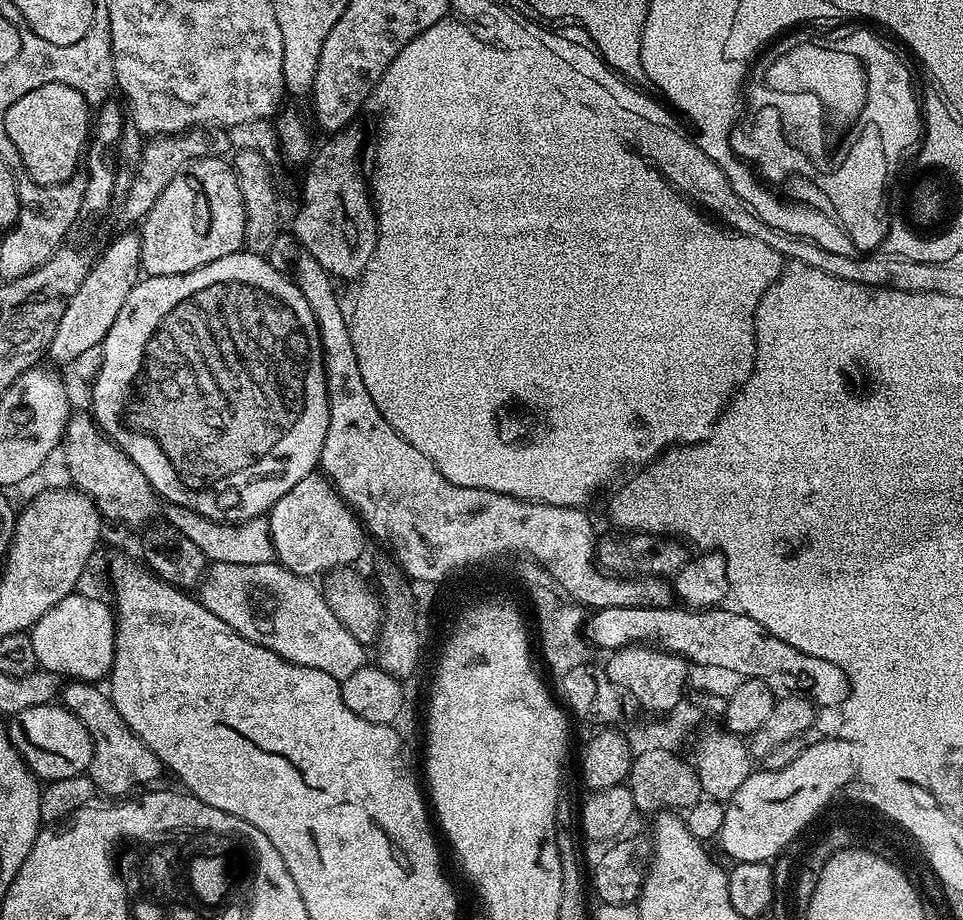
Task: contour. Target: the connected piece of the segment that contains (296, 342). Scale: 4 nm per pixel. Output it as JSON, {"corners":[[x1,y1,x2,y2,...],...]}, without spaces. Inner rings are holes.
{"corners":[[241,250,226,254,226,258,218,258,206,266,198,266,198,270,190,270,186,274,145,275,134,286,134,290,130,290,130,298,126,298,122,310,118,310,118,318,114,318,114,326,110,326,106,334,101,354,101,368,90,384,90,415,101,433,123,450,134,466,142,470,142,474,146,474,157,497,163,498,168,504,189,508,219,524,245,524,247,520,263,517,275,506,278,498,286,494,286,490,294,490,302,478,317,471,322,442,326,442,326,426,330,422,324,355,318,338,318,326,314,310,310,310,306,298,302,298,300,287,282,275,263,255]]}

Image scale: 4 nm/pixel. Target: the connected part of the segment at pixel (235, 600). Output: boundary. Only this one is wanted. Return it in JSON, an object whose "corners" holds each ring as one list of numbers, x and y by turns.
{"corners":[[238,562,209,563,204,579,200,581,198,599,215,616,222,618,226,626,242,634,242,638,274,650,274,654,291,664,322,670,335,680,343,682,350,678,350,674,365,667,366,648,358,642,358,638,354,638,354,634,350,634,350,630,346,630,346,626,342,626,342,622,338,622,338,618,334,618,334,610,330,610,323,591,312,584,315,583,309,577,294,574,283,568,279,562,258,566,242,566]]}

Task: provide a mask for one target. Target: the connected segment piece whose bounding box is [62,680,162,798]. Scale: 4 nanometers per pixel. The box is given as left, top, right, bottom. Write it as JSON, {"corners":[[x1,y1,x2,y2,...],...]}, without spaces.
{"corners":[[74,680,65,683,62,688,63,707,77,716,86,726,92,739,92,766,90,775,101,793,109,792,112,798,120,798,123,792,136,788,139,784,148,784,162,773,160,759,136,737,134,730,118,714,111,695,104,692,95,683,87,680]]}

